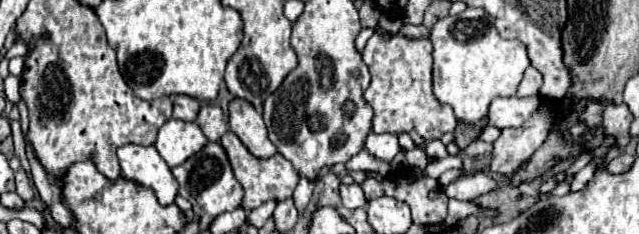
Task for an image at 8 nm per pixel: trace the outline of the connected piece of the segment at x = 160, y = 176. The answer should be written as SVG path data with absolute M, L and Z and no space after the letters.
M127 144L117 150L117 156L121 162L123 178L135 180L145 188L151 188L161 206L169 206L175 202L179 184L173 178L167 162L153 146Z

